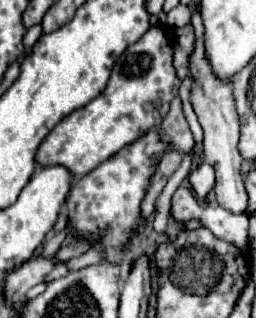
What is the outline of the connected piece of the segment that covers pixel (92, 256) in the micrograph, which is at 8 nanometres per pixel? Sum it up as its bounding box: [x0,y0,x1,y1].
[69,246,105,270]

